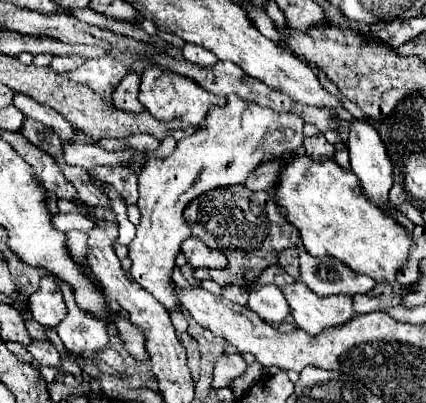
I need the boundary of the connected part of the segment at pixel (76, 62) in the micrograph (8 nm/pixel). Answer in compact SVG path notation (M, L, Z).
M55 56L55 60L53 60L51 66L57 72L65 74L65 72L73 72L75 68L83 66L83 62L85 62L85 58L79 58L79 56Z

